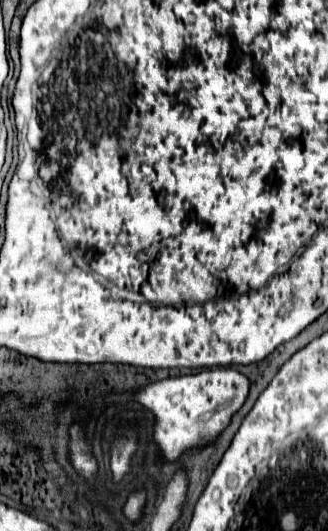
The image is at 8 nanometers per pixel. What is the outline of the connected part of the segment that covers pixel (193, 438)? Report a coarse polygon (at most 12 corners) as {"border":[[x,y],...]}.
{"border":[[235,369],[147,385],[167,461],[213,441],[245,403]]}

